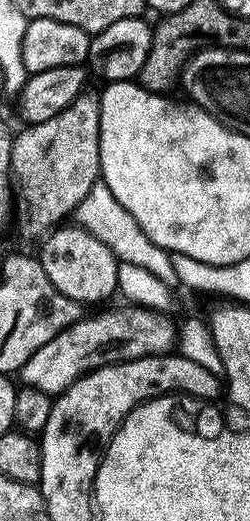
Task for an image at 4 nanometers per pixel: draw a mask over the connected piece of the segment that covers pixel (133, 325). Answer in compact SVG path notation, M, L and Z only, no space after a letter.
M145 308L130 309L132 310L120 314L98 314L95 318L84 316L67 330L61 330L55 338L48 340L48 344L44 344L44 348L39 348L37 352L32 352L32 356L28 356L20 371L21 385L57 396L63 394L76 379L91 374L93 370L99 370L102 366L114 366L118 362L131 362L137 358L153 358L155 354L168 354L175 349L176 322L174 326L173 320L167 313Z

